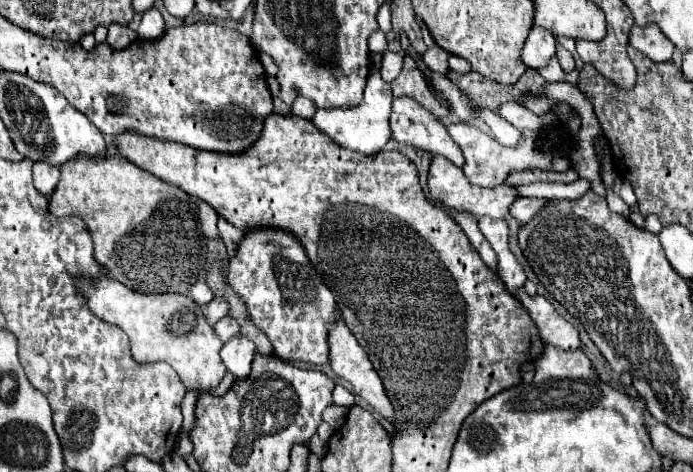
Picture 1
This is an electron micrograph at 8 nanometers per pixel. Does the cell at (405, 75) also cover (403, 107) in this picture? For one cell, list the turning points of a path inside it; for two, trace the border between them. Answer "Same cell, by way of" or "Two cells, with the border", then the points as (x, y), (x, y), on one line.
Two cells, with the border (393, 97), (414, 98), (415, 101), (419, 102), (419, 105), (427, 108), (438, 120), (442, 121)

